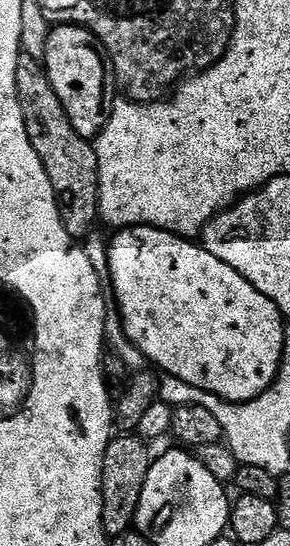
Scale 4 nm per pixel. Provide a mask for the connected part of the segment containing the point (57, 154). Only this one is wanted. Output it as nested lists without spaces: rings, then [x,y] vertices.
[[[20,53],[16,69],[16,91],[22,104],[22,116],[30,144],[34,144],[34,152],[38,152],[38,160],[42,160],[42,168],[46,168],[46,176],[50,176],[50,184],[56,193],[62,224],[71,238],[83,240],[93,233],[95,226],[92,225],[98,222],[100,212],[96,147],[89,139],[74,132],[74,124],[70,124],[66,108],[62,108],[62,100],[58,100],[54,84],[50,84],[41,59]]]

